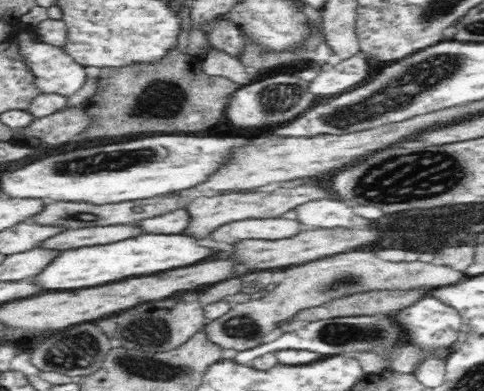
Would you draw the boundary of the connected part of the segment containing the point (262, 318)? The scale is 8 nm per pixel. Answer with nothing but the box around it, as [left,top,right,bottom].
[201,251,463,351]

